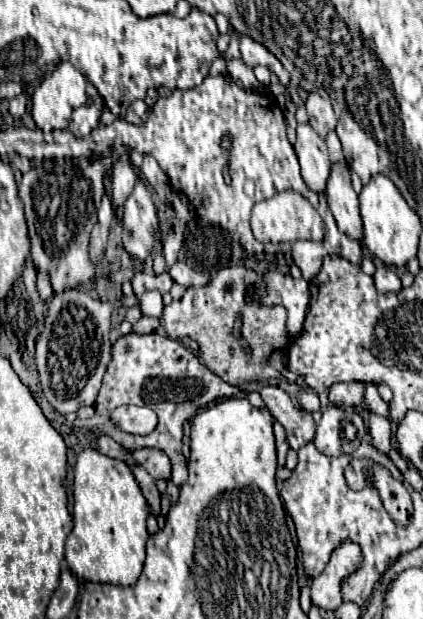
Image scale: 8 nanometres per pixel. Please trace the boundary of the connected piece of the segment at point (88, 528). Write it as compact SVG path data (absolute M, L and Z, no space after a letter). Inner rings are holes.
M82 450L78 454L78 462L74 468L74 528L66 538L66 560L72 572L78 578L86 578L92 582L110 582L130 586L138 580L144 564L144 544L148 540L146 520L150 514L150 506L124 460L116 460L100 454L98 450Z

